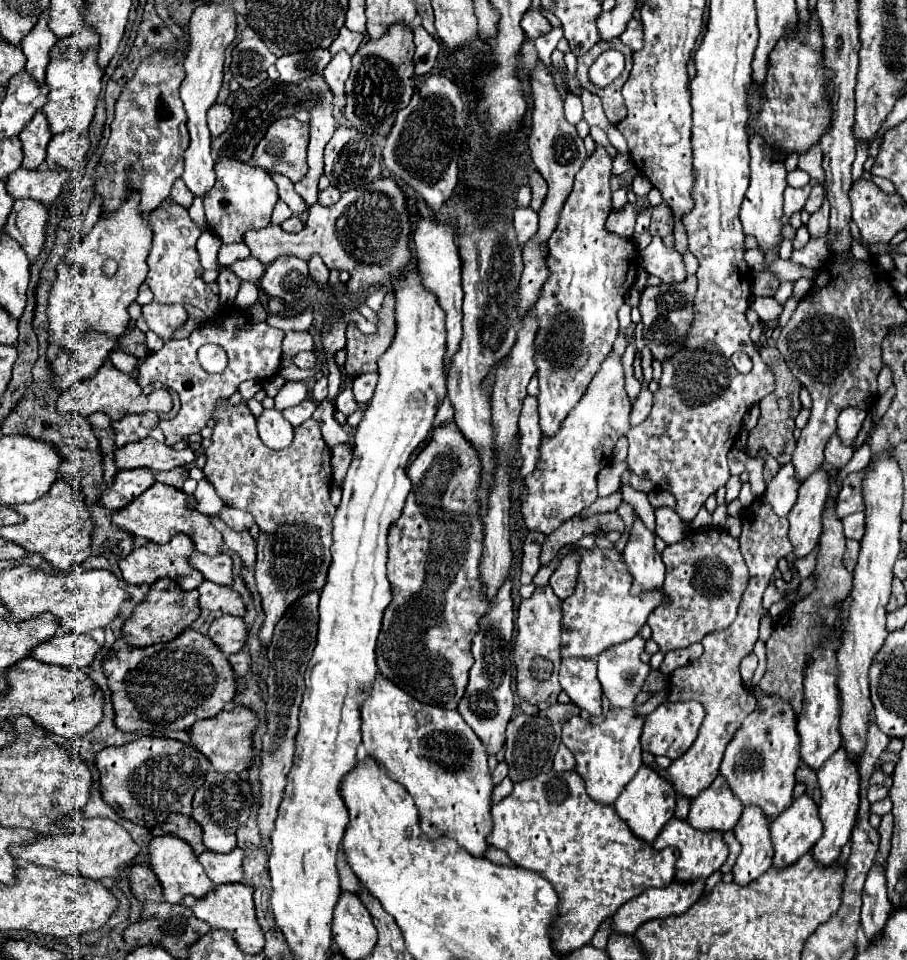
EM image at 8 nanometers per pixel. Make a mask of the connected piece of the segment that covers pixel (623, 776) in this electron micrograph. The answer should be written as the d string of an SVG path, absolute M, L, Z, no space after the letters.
M611 709L601 725L591 725L587 719L571 717L563 725L561 741L575 755L575 771L585 781L587 795L601 803L613 805L621 795L623 787L633 779L637 769L643 765L641 761L641 729L643 717L639 717L633 709Z

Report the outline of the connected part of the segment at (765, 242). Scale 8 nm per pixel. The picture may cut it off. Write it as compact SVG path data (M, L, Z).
M753 135L749 139L749 151L751 151L751 183L749 189L745 193L745 199L741 203L741 225L743 225L743 233L749 237L757 239L757 249L761 253L767 251L779 251L779 243L781 243L781 217L783 217L783 191L787 187L787 171L783 161L773 161L773 151L765 147L763 139L759 135Z

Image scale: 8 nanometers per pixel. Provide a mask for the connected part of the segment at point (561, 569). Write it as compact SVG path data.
M577 545L569 549L569 553L561 559L559 567L553 571L549 579L549 585L559 599L567 599L575 591L575 581L579 573L579 551L577 549L579 549Z

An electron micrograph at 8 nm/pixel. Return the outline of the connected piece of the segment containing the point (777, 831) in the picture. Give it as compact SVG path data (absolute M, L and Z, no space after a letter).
M801 795L789 809L783 811L783 815L771 821L769 831L775 849L773 867L783 869L795 863L821 837L823 825L817 813L817 805L811 801L811 797Z

